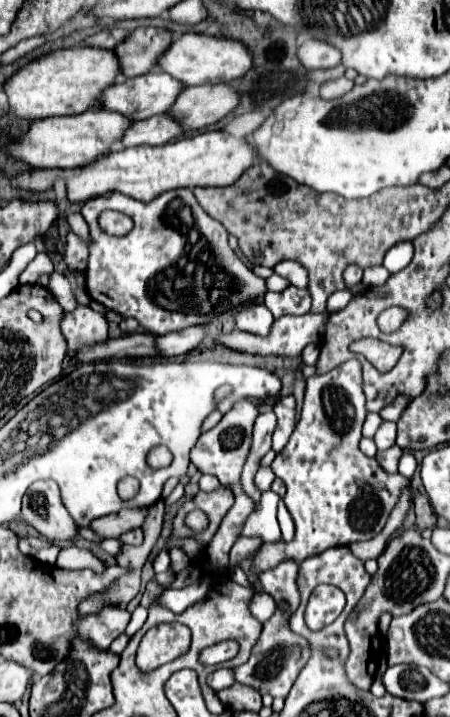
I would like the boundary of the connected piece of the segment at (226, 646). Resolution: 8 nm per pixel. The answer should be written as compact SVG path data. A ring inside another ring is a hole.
M228 640L228 642L222 642L222 644L214 644L212 648L206 648L202 654L200 654L200 660L204 664L220 664L220 662L226 662L230 658L234 658L238 652L238 644Z

